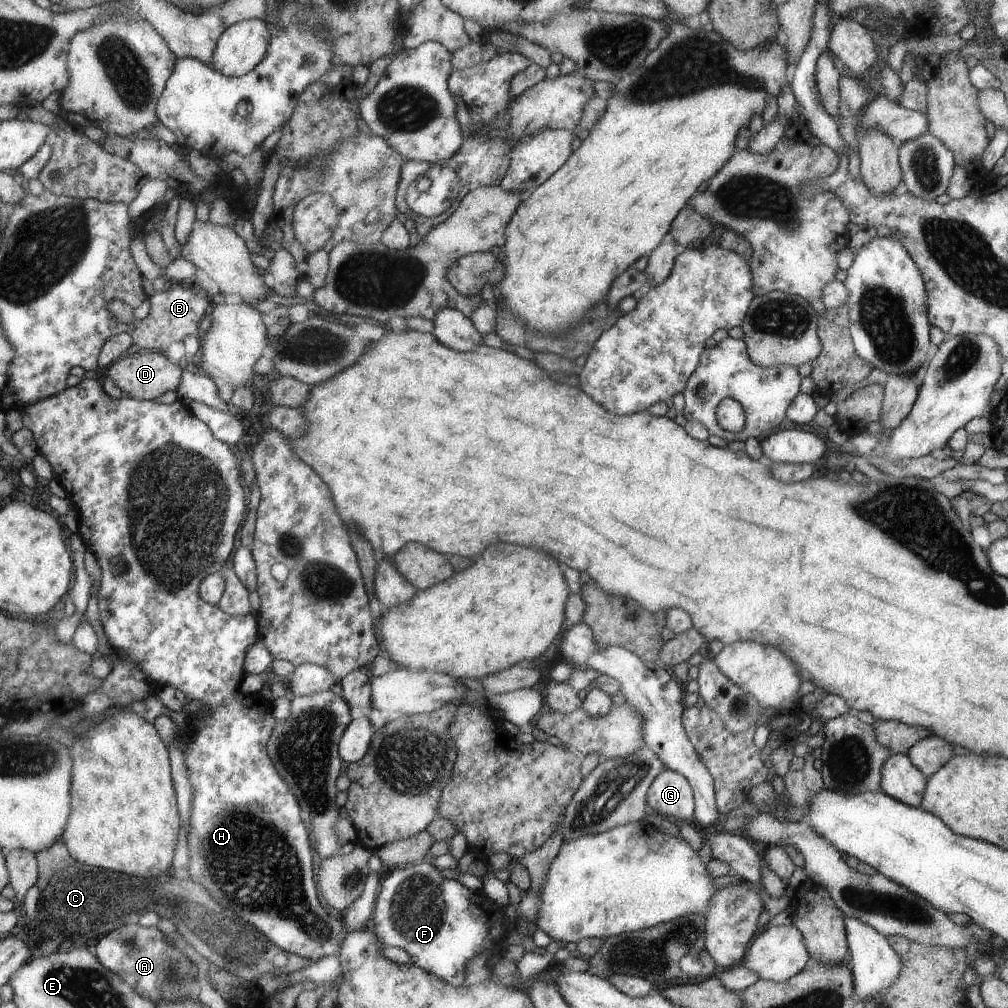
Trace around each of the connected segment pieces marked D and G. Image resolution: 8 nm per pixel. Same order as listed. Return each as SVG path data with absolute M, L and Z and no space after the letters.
M145 351L145 354L127 355L113 362L105 370L109 377L128 397L153 401L169 391L175 391L181 368L171 364L163 354Z
M665 768L659 772L645 792L644 800L648 811L674 822L688 822L695 814L691 783L672 769Z

